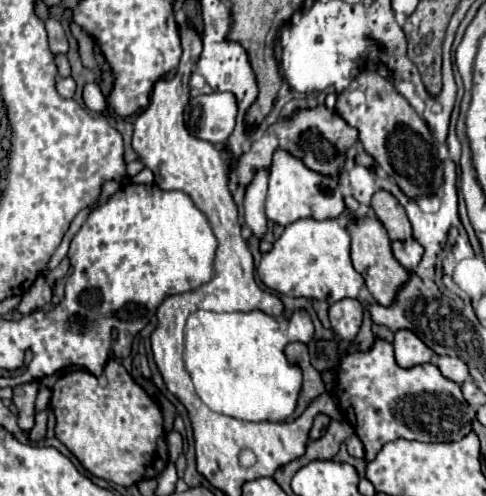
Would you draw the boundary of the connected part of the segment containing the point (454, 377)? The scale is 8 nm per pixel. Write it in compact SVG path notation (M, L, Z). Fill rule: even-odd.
M438 356L436 366L440 368L440 372L442 372L442 374L444 374L448 380L452 380L452 382L456 382L456 384L462 384L462 382L466 382L466 380L470 378L468 366L466 366L466 364L464 364L460 358Z

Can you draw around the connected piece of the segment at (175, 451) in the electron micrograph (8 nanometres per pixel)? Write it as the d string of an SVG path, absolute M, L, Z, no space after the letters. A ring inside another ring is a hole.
M172 430L166 435L168 450L170 450L170 460L172 460L172 463L175 463L176 458L182 454L182 436L176 430Z

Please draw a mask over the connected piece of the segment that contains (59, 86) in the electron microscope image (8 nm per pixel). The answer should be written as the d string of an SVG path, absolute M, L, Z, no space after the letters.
M60 78L60 80L56 82L56 90L58 90L60 96L72 98L72 94L74 94L74 90L76 90L76 82L74 82L72 78Z

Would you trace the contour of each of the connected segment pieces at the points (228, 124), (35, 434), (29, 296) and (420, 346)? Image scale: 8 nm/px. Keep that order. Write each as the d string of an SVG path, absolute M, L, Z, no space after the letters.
M212 92L190 98L184 110L184 122L192 136L224 146L236 122L236 96L228 92Z
M38 412L36 414L36 418L34 418L34 428L28 432L28 438L32 440L32 442L38 442L38 440L42 440L44 436L46 436L46 412Z
M42 274L36 278L32 288L22 296L18 310L22 314L30 314L30 312L42 308L46 302L50 302L50 298L52 298L52 284L48 284L48 278Z
M398 330L394 334L392 344L394 344L394 352L396 352L396 362L402 368L430 362L436 356L416 334L412 334L412 330Z

